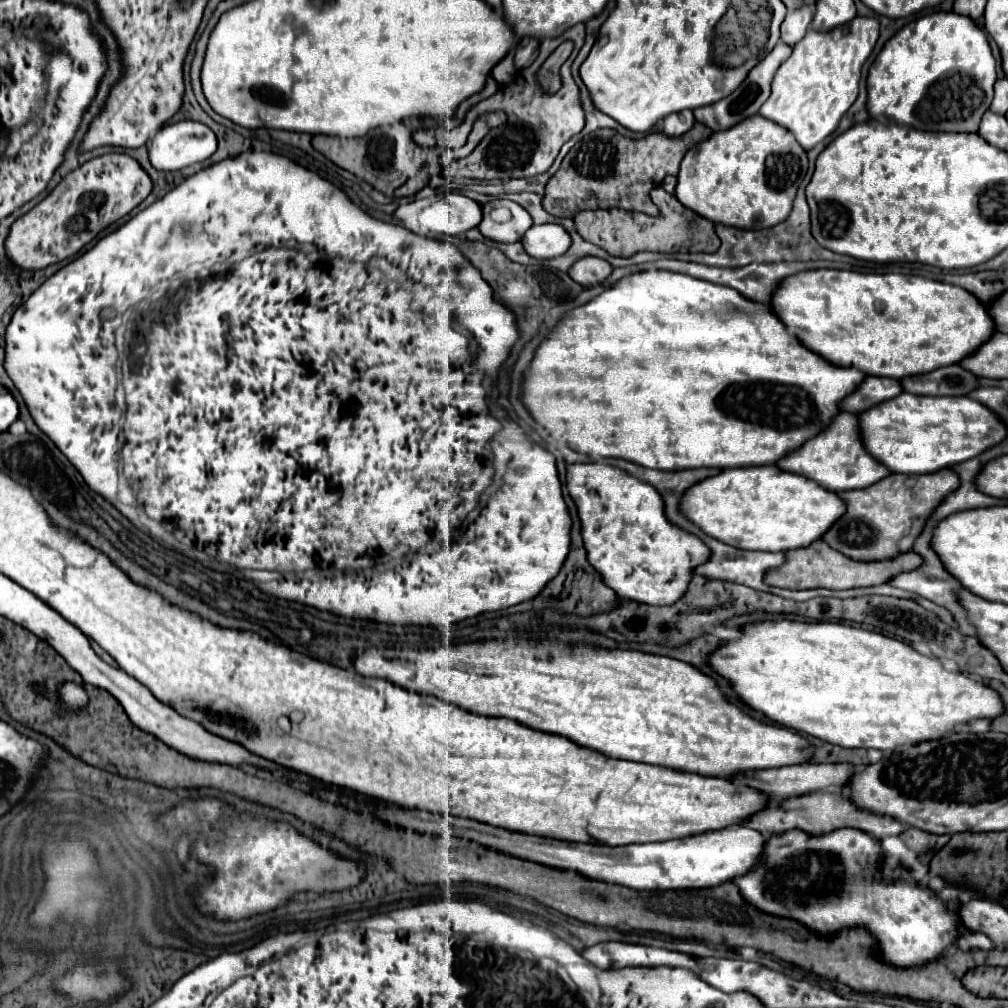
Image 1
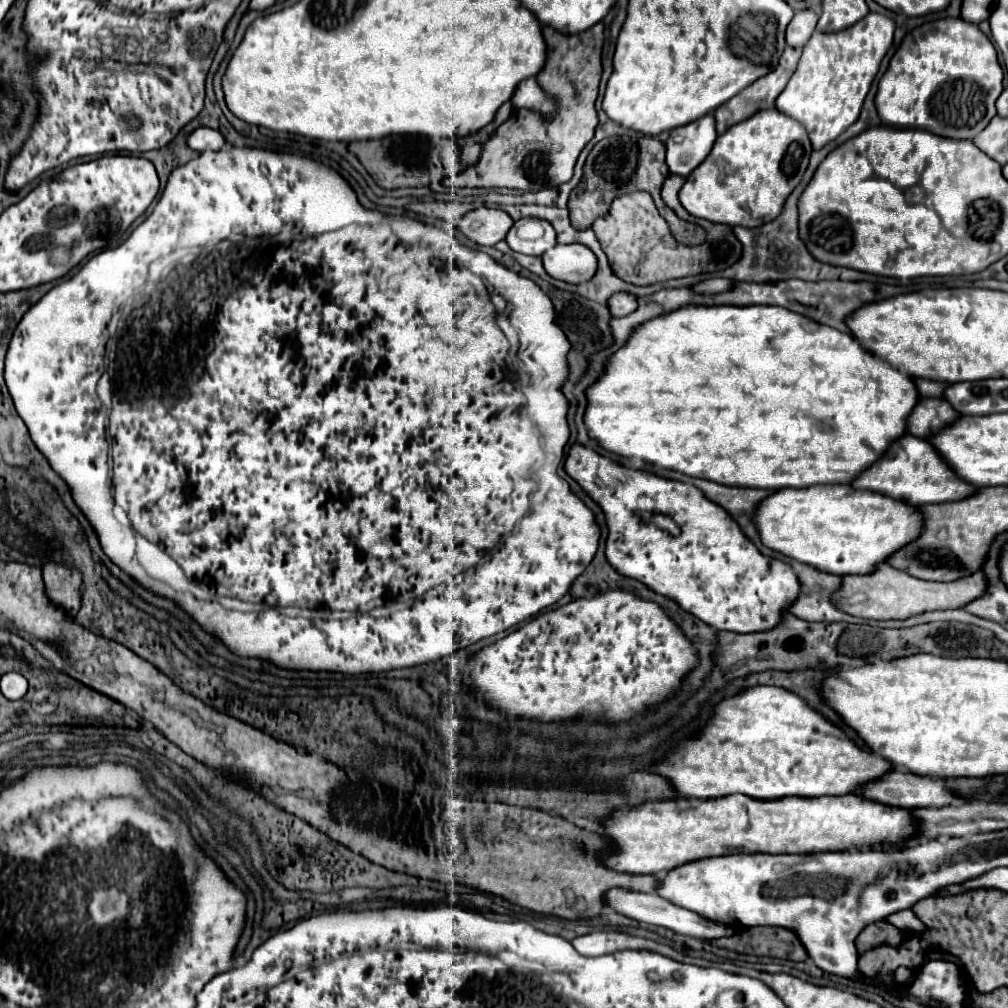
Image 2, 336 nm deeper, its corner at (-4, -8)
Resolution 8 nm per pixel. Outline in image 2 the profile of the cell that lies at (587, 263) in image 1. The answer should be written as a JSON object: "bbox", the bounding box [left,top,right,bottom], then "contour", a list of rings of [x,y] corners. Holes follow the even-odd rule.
{"bbox":[608,292,636,318],"contour":[[[616,292],[612,296],[612,300],[608,300],[608,308],[612,312],[614,318],[620,318],[620,316],[628,316],[630,312],[636,310],[636,296],[628,294],[628,292]]]}

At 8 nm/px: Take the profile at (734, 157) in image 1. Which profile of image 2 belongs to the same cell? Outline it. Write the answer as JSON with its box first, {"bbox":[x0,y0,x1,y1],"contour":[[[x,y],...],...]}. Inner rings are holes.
{"bbox":[678,108,812,228],"contour":[[[776,108],[758,112],[716,138],[706,160],[686,178],[678,196],[680,204],[692,216],[716,224],[754,228],[762,222],[772,222],[802,180],[810,152],[812,146],[800,122]]]}

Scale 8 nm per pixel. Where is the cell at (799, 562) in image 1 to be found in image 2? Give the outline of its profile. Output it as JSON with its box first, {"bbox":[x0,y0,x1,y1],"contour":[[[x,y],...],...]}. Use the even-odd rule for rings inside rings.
{"bbox":[832,562,986,620],"contour":[[[880,562],[874,566],[874,572],[870,574],[850,574],[842,576],[842,584],[838,590],[832,592],[832,604],[852,616],[860,618],[874,618],[874,620],[904,620],[912,614],[920,614],[926,610],[948,610],[948,608],[962,608],[970,600],[978,598],[986,588],[986,576],[984,572],[974,572],[968,576],[962,576],[954,582],[922,582],[916,580],[904,572],[896,572],[894,568],[888,568],[888,564]]]}

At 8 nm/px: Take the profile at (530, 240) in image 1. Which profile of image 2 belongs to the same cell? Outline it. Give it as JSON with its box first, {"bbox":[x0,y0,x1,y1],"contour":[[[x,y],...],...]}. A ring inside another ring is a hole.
{"bbox":[542,244,596,284],"contour":[[[556,244],[542,256],[544,270],[570,284],[582,284],[596,272],[596,256],[584,244]]]}

